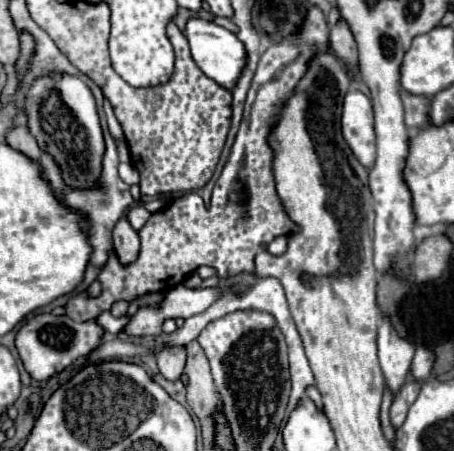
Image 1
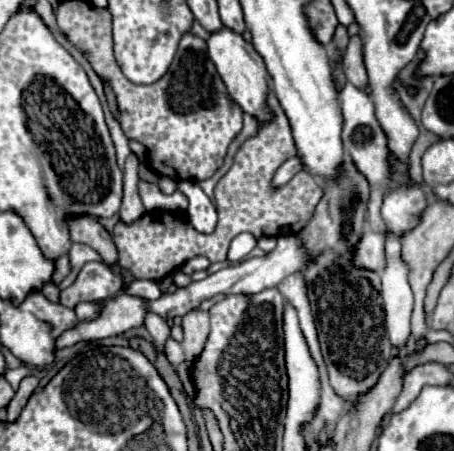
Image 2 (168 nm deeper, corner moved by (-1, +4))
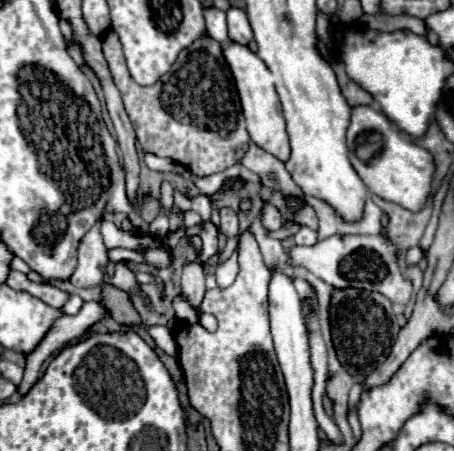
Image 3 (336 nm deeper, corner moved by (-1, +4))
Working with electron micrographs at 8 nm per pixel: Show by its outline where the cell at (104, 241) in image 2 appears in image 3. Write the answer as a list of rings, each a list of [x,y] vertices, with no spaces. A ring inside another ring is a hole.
[[[119,262],[119,264],[115,266],[115,274],[113,274],[113,278],[111,278],[111,284],[115,284],[117,288],[121,288],[121,290],[125,290],[125,292],[135,292],[135,290],[137,290],[135,274],[133,274],[123,262]]]

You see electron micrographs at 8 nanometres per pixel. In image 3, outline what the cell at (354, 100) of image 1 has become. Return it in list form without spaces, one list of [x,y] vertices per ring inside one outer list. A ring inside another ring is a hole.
[[[355,106],[351,112],[351,126],[347,130],[347,146],[355,172],[373,194],[411,212],[425,208],[427,198],[431,196],[431,180],[435,174],[433,156],[425,148],[405,140],[383,112],[377,112],[371,106]]]

